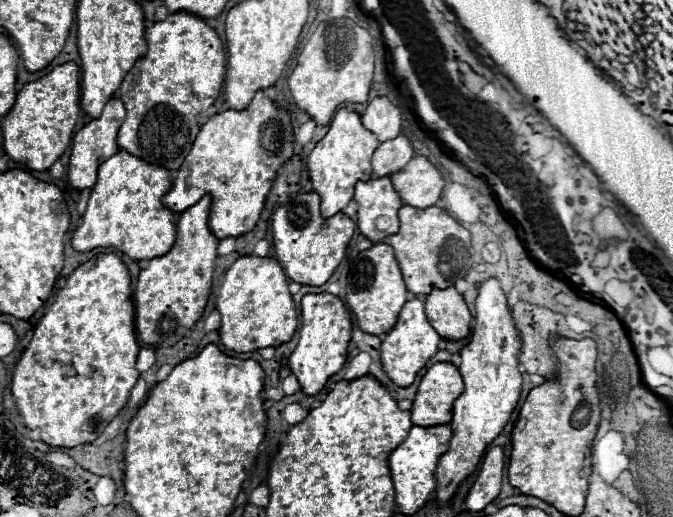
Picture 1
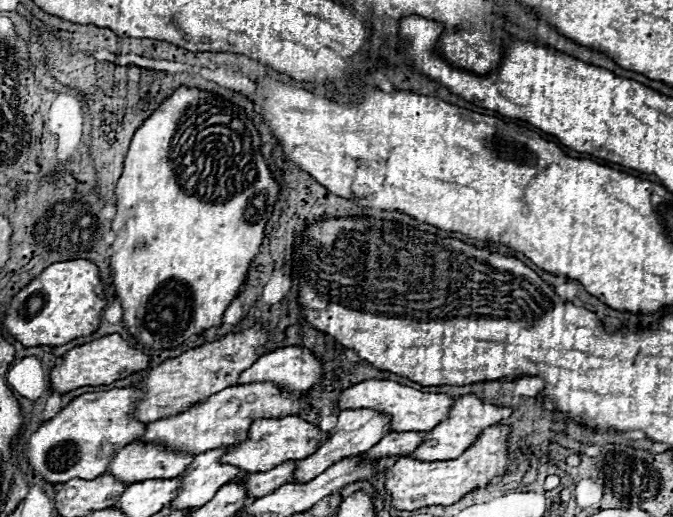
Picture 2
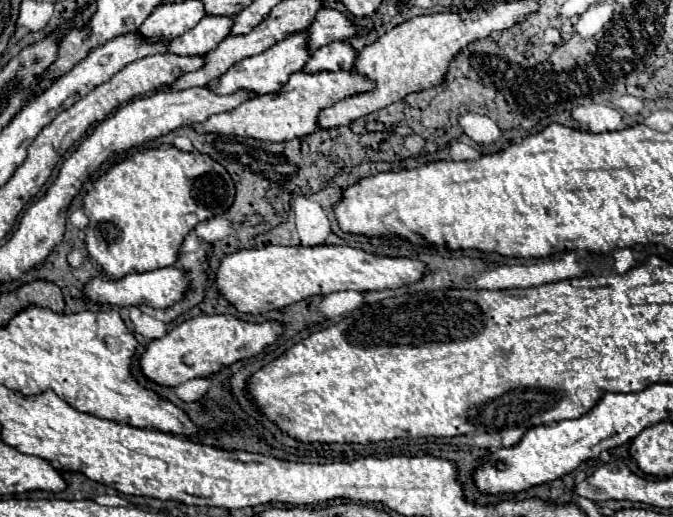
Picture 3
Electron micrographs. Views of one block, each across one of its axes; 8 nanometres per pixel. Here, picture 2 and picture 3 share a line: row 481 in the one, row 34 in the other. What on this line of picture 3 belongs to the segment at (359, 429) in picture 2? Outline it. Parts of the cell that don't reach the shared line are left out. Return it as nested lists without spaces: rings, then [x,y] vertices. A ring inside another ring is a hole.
[[[296,32],[296,34],[288,36],[286,40],[274,44],[266,52],[262,52],[258,56],[250,56],[246,60],[240,60],[238,64],[232,64],[228,68],[228,72],[220,78],[220,82],[216,86],[212,86],[212,90],[218,94],[232,94],[238,88],[246,88],[246,90],[252,90],[258,94],[278,92],[286,84],[290,74],[302,70],[306,60],[310,60],[312,52],[310,52],[310,48],[306,48],[306,40],[310,40],[310,36],[306,36],[306,32]]]

